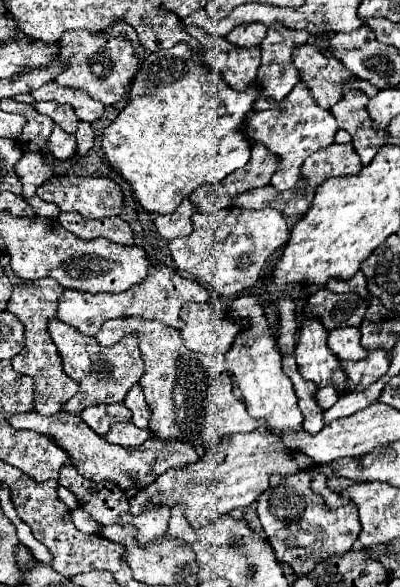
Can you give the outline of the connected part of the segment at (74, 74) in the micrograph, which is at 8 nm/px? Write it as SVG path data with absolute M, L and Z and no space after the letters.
M73 30L65 32L59 44L61 44L61 54L65 56L65 60L69 60L61 76L55 78L59 86L85 90L91 98L103 102L105 106L119 102L129 92L131 80L139 68L139 62L133 56L133 46L129 40Z

